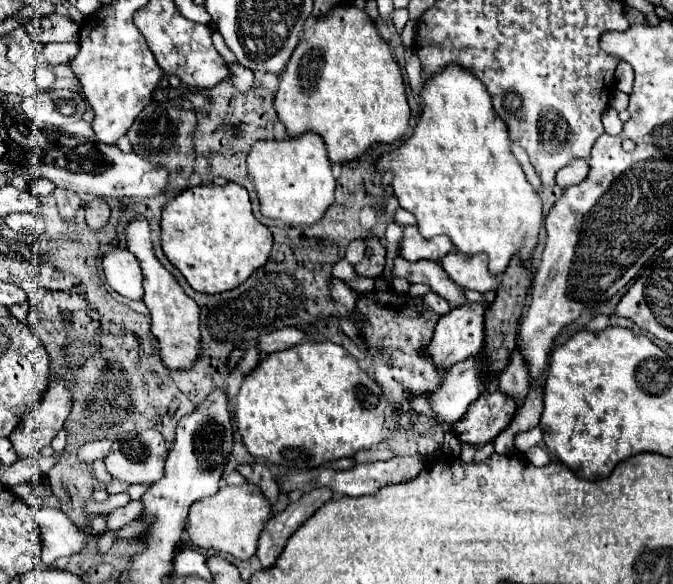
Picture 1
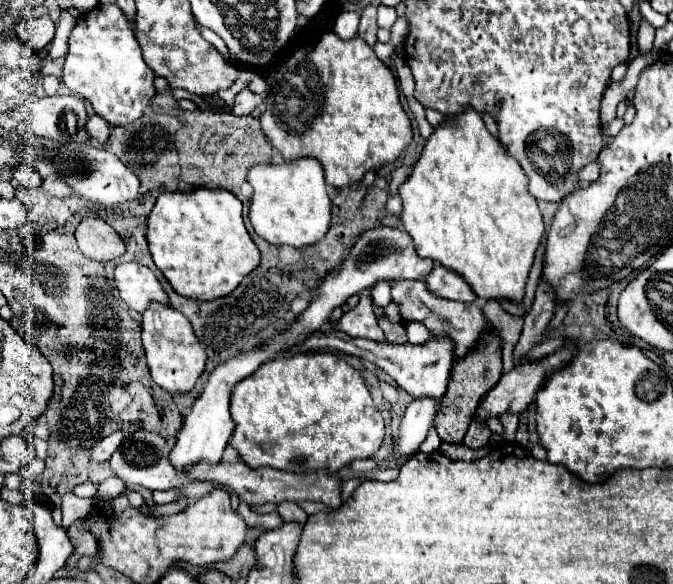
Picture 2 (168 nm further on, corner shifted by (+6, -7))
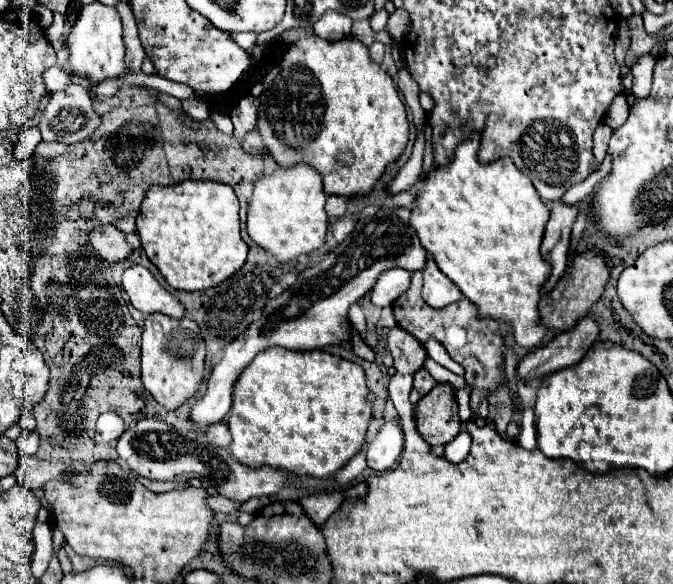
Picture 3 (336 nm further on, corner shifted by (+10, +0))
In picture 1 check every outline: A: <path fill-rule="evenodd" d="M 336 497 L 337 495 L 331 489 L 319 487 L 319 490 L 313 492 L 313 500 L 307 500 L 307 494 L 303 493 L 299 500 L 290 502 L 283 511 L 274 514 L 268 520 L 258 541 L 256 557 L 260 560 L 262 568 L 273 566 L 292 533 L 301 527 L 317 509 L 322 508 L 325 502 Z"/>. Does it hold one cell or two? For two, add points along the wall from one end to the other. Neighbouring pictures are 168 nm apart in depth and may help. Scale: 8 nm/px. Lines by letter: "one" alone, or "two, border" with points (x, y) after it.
A: one

